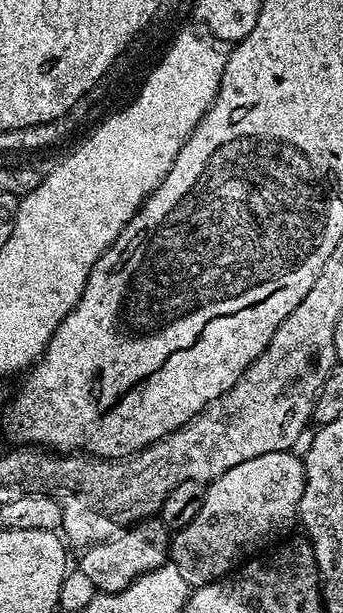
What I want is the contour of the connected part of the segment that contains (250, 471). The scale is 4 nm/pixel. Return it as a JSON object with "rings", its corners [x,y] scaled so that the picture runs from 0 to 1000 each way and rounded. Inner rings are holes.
{"rings":[[[845,732],[773,737],[773,744],[749,744],[738,750],[714,750],[714,757],[691,757],[691,763],[668,763],[668,770],[601,794],[586,835],[574,835],[566,848],[504,878],[504,920],[548,958],[603,956],[665,941],[711,912],[752,899],[743,897],[752,891],[773,889],[845,845],[869,840],[895,772],[883,768],[880,746],[854,739]]]}

